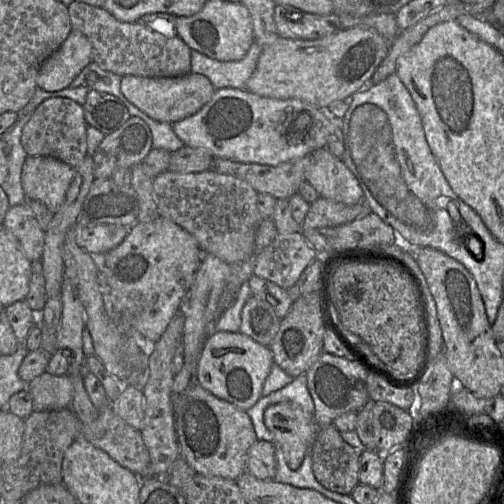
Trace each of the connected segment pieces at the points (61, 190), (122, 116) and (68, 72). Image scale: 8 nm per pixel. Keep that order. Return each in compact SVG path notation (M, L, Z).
M28 156L22 167L21 182L27 199L43 203L54 213L64 203L73 176L74 167L61 160L47 156Z
M95 89L89 90L83 110L87 124L105 136L119 129L131 117L122 100Z
M72 29L62 45L40 66L36 84L48 92L66 89L90 62L91 42L82 32Z

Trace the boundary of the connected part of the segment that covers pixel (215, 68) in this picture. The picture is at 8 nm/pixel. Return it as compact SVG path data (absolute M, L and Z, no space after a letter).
M255 41L246 56L239 61L219 61L196 50L191 50L191 73L209 78L217 89L245 89L254 73L262 47Z

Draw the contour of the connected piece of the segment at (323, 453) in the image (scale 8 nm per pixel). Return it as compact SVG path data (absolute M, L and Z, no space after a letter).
M333 424L319 427L311 448L313 474L326 489L339 494L351 494L359 484L360 454L360 450L342 439L340 431Z

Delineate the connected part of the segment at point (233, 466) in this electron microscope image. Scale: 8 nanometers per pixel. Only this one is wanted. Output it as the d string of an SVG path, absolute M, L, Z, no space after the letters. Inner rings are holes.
M199 383L173 396L173 407L181 456L197 473L235 481L246 471L248 450L257 440L246 411L217 398Z

